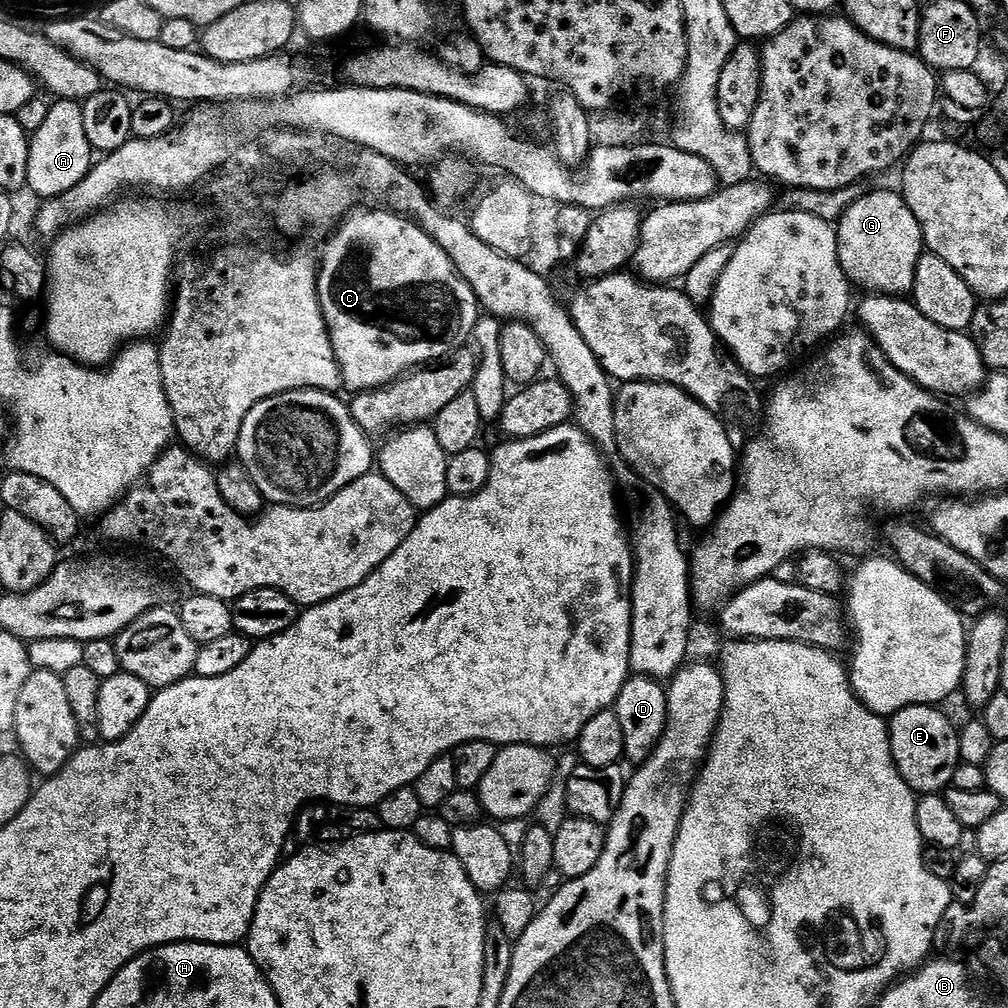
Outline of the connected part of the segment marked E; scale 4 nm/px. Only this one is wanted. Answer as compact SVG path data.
M912 704L909 708L900 709L890 720L892 757L902 778L917 794L943 793L952 783L954 770L962 762L957 725L952 725L940 711L936 706Z

